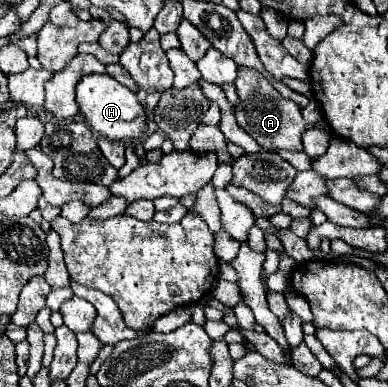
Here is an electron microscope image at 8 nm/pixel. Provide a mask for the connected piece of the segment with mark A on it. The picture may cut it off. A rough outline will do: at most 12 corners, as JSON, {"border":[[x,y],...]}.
{"border":[[237,69],[235,117],[265,151],[301,151],[297,103]]}

